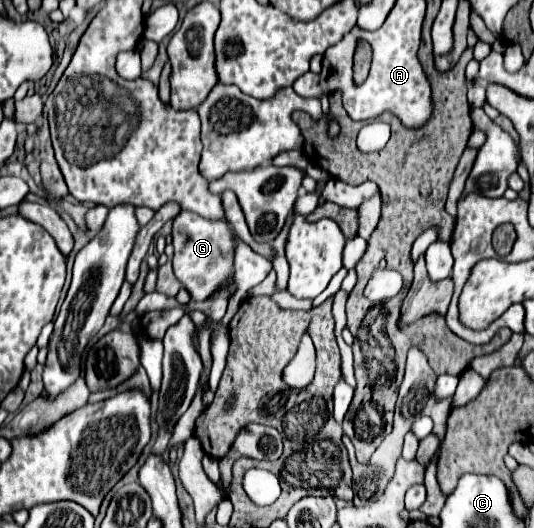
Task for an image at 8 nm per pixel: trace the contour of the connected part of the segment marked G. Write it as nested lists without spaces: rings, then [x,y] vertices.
[[[181,211],[173,219],[173,271],[181,285],[191,293],[193,301],[207,301],[213,297],[227,281],[233,279],[233,257],[235,257],[235,237],[227,221],[211,221],[193,211]]]

